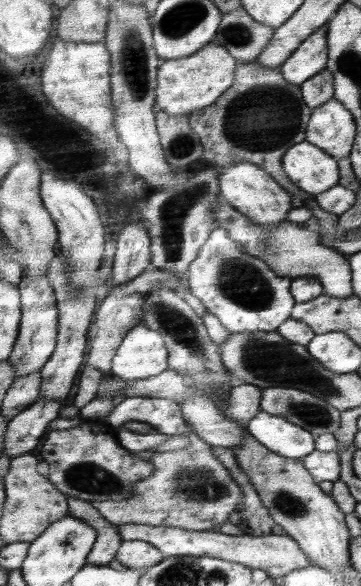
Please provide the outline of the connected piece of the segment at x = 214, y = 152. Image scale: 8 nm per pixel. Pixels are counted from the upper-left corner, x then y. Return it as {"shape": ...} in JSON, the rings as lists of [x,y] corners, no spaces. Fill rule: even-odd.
{"shape":[[[258,61],[240,64],[232,88],[218,103],[204,110],[192,112],[191,126],[200,136],[206,154],[204,159],[212,167],[227,167],[236,163],[252,162],[267,169],[271,176],[294,197],[305,198],[310,212],[317,218],[322,232],[331,230],[341,221],[341,215],[324,210],[317,201],[318,195],[304,191],[287,175],[284,158],[296,144],[307,141],[307,132],[313,110],[305,100],[302,85],[290,82],[283,73],[283,67],[263,67]]]}

